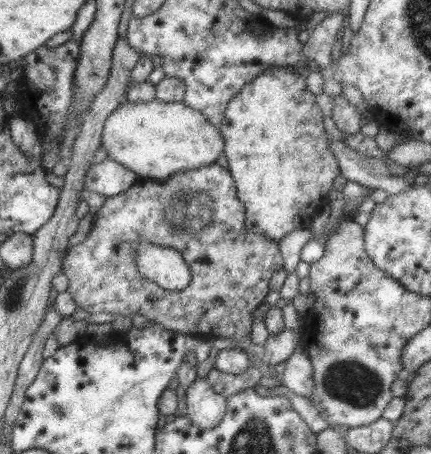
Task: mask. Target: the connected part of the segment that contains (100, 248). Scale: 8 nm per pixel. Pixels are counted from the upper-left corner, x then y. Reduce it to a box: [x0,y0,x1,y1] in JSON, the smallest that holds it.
[62,163,299,367]

